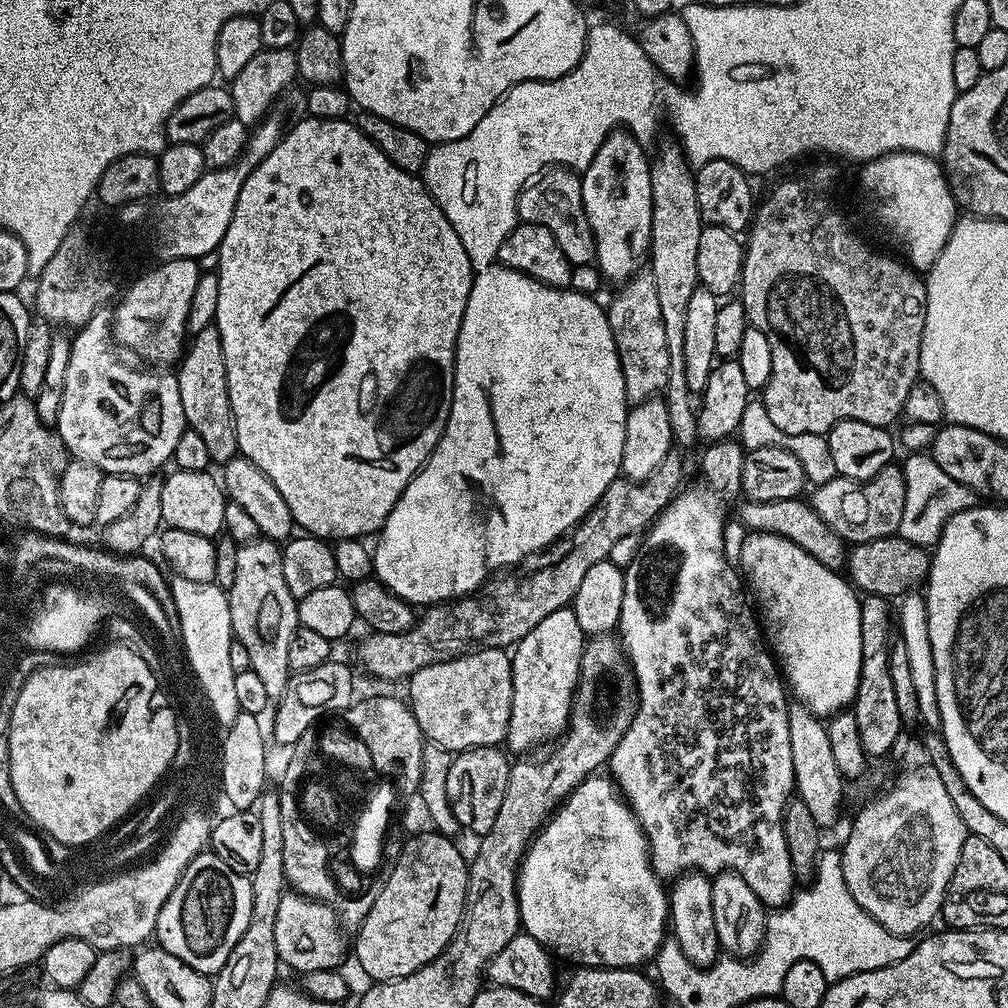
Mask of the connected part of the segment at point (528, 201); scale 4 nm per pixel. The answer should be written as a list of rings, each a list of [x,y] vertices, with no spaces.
[[[556,166],[535,177],[520,191],[520,196],[516,199],[516,214],[525,224],[546,226],[546,230],[554,234],[554,242],[558,242],[562,254],[572,265],[593,263],[596,244],[593,242],[586,210],[582,206],[580,176],[575,171]]]

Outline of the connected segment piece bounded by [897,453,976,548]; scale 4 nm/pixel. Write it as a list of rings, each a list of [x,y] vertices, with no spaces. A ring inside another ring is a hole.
[[[927,453],[912,454],[905,461],[903,460],[902,472],[905,478],[906,500],[904,500],[904,512],[902,512],[897,535],[920,547],[935,547],[940,540],[945,522],[954,513],[964,512],[973,507],[976,494],[964,483],[946,474]]]

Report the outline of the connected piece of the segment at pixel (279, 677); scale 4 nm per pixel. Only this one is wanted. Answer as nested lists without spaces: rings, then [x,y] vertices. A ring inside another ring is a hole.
[[[257,538],[235,550],[236,569],[232,572],[232,585],[226,588],[230,622],[236,620],[232,635],[246,646],[249,669],[262,678],[266,694],[270,698],[279,698],[290,675],[286,658],[290,651],[290,638],[294,638],[298,627],[298,601],[286,587],[286,578],[282,578],[282,548],[277,541]]]

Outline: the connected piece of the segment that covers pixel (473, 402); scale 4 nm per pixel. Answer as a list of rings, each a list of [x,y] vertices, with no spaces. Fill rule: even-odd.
[[[493,266],[490,268],[481,268],[473,275],[472,289],[470,290],[470,298],[466,302],[466,314],[462,318],[462,326],[460,333],[456,339],[456,369],[454,370],[454,378],[452,379],[452,405],[448,411],[448,421],[444,427],[444,432],[440,436],[440,441],[436,444],[436,449],[428,456],[424,467],[416,473],[416,476],[406,486],[406,490],[401,494],[400,500],[394,506],[394,510],[388,516],[382,531],[379,533],[376,548],[374,544],[374,555],[372,557],[372,567],[374,569],[375,579],[387,586],[395,596],[404,600],[413,606],[427,606],[432,604],[444,604],[445,602],[455,602],[469,594],[475,593],[475,588],[480,588],[487,578],[488,572],[492,572],[495,568],[508,568],[511,564],[516,564],[519,560],[524,560],[527,556],[532,556],[535,552],[543,553],[549,547],[548,536],[559,540],[567,537],[572,529],[576,527],[577,520],[583,517],[585,511],[596,504],[602,498],[604,491],[615,482],[621,475],[620,463],[622,462],[624,424],[627,421],[630,405],[626,398],[626,382],[622,378],[622,366],[618,358],[618,350],[614,346],[614,334],[610,330],[610,322],[608,321],[607,311],[600,308],[599,299],[583,296],[568,288],[552,288],[548,284],[538,282],[534,278],[530,278],[526,274],[514,271],[513,268],[505,268],[503,266]]]

